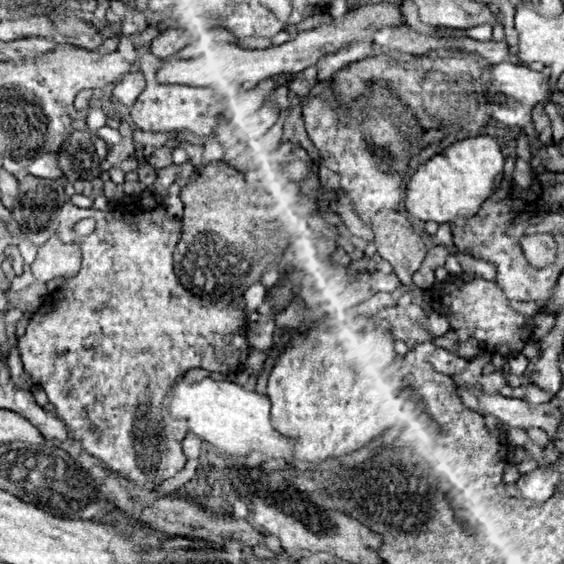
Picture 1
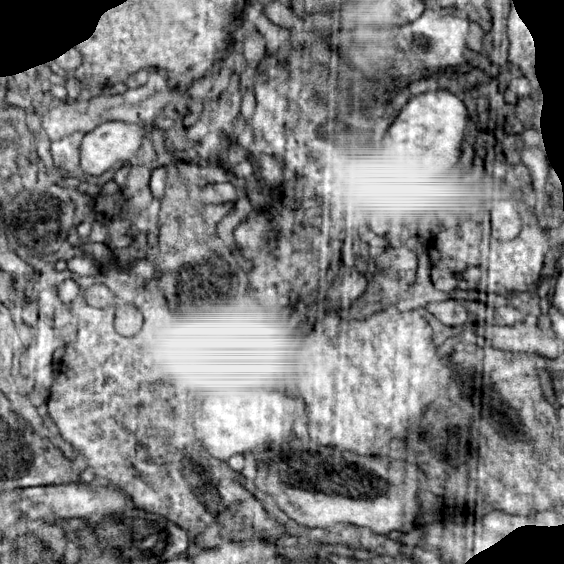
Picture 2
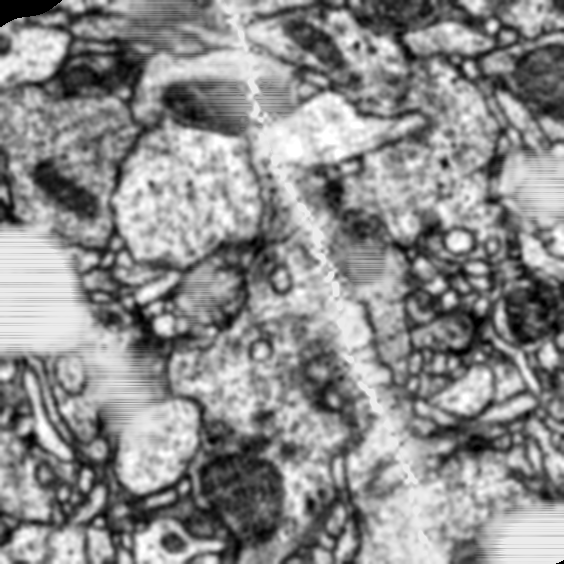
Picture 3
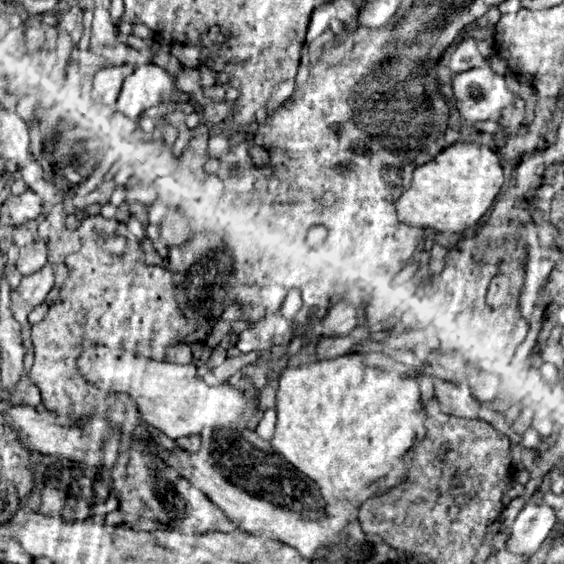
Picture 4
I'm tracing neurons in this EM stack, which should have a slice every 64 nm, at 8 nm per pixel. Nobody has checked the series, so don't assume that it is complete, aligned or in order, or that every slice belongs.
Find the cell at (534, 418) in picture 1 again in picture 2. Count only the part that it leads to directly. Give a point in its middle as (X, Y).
(518, 337)

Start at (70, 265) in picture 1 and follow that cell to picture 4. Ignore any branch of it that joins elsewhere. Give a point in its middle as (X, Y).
(33, 292)

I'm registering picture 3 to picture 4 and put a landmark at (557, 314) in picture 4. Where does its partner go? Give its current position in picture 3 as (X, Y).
(10, 374)

